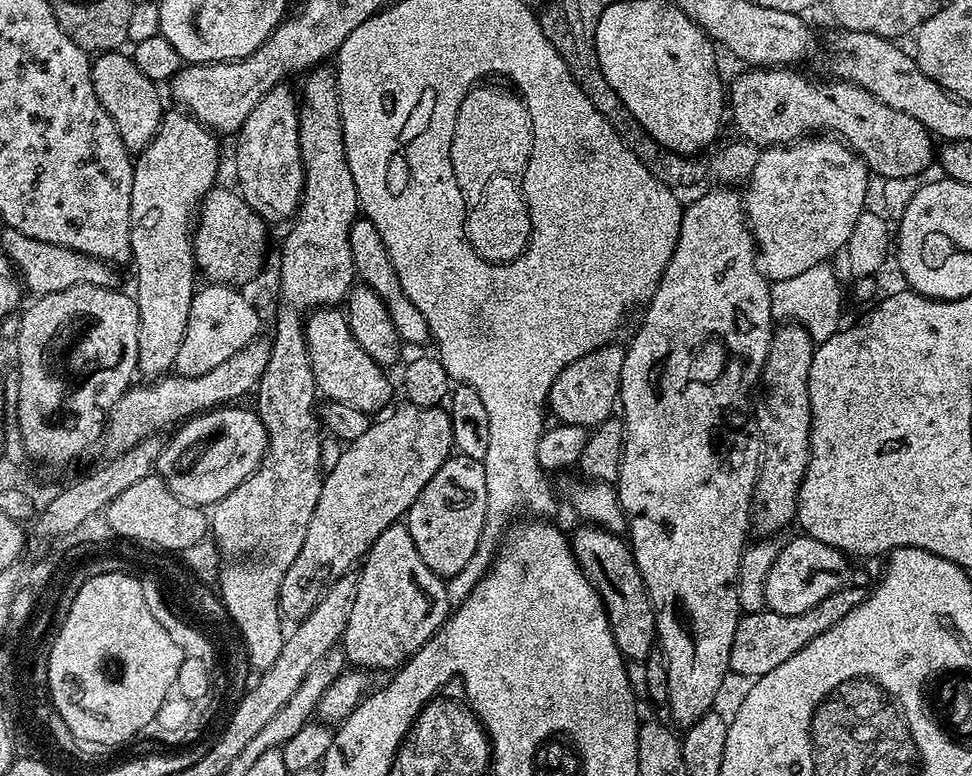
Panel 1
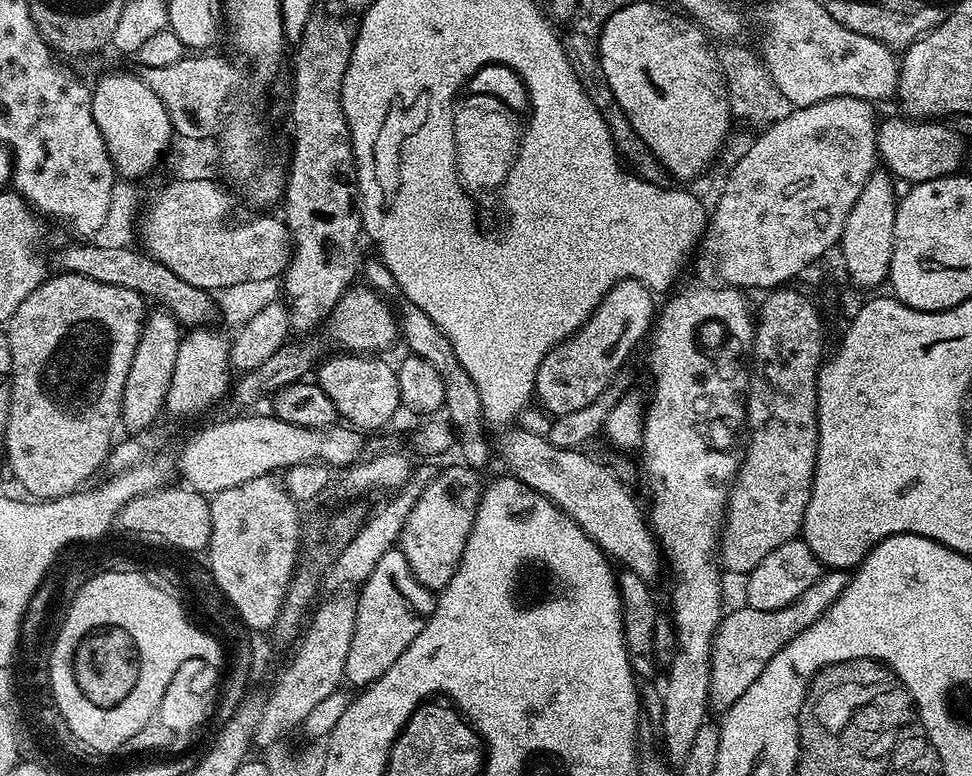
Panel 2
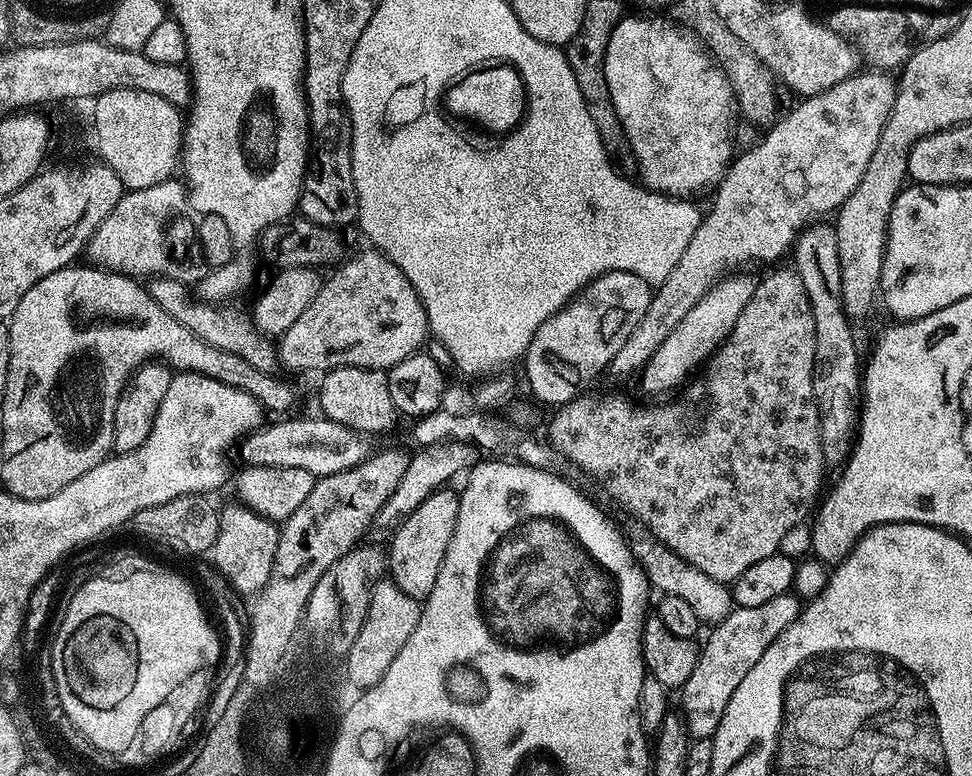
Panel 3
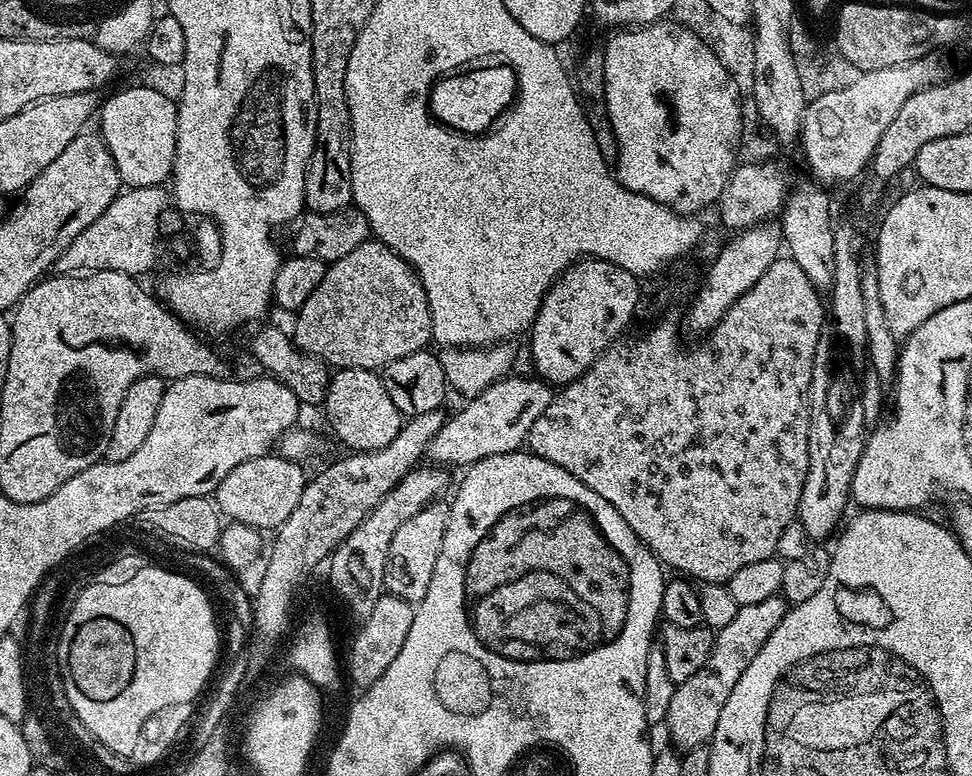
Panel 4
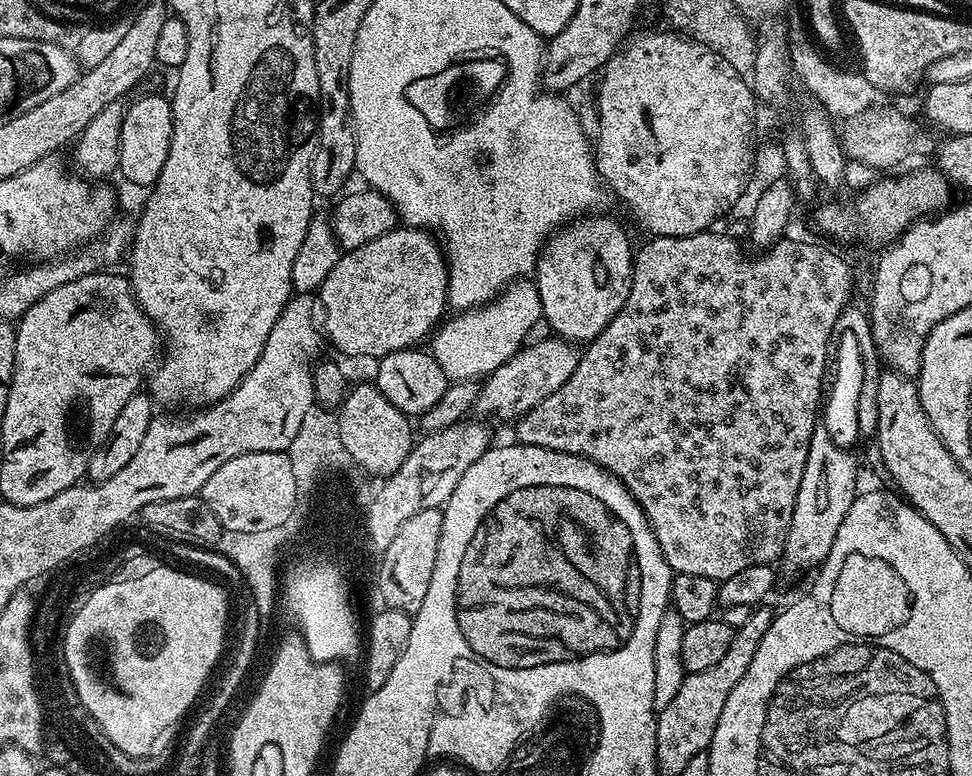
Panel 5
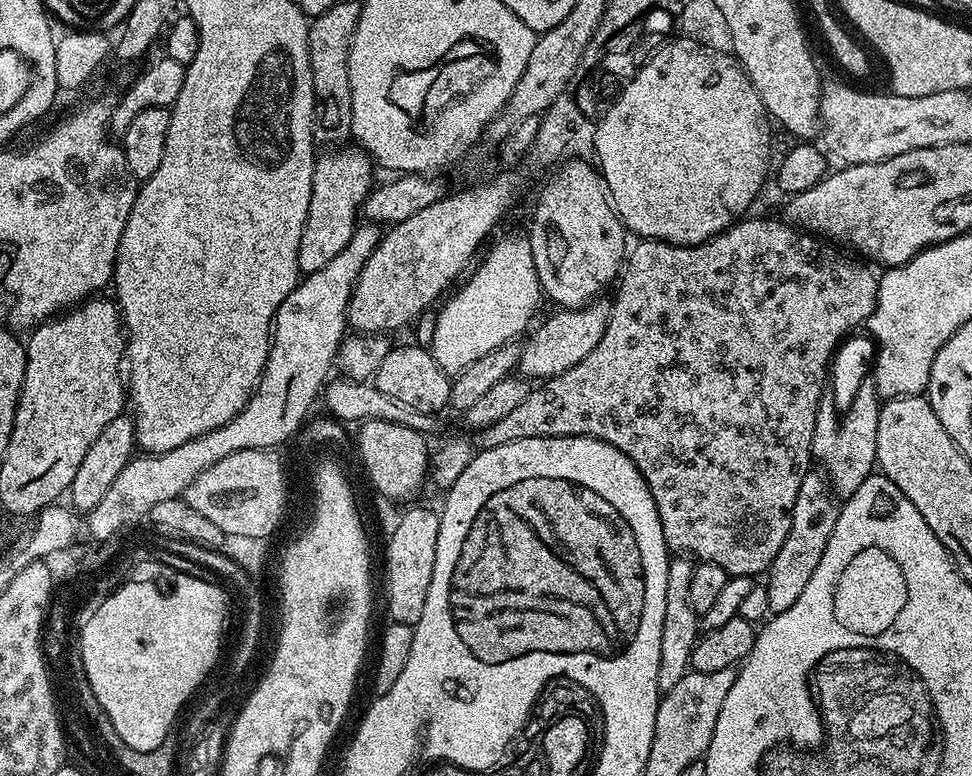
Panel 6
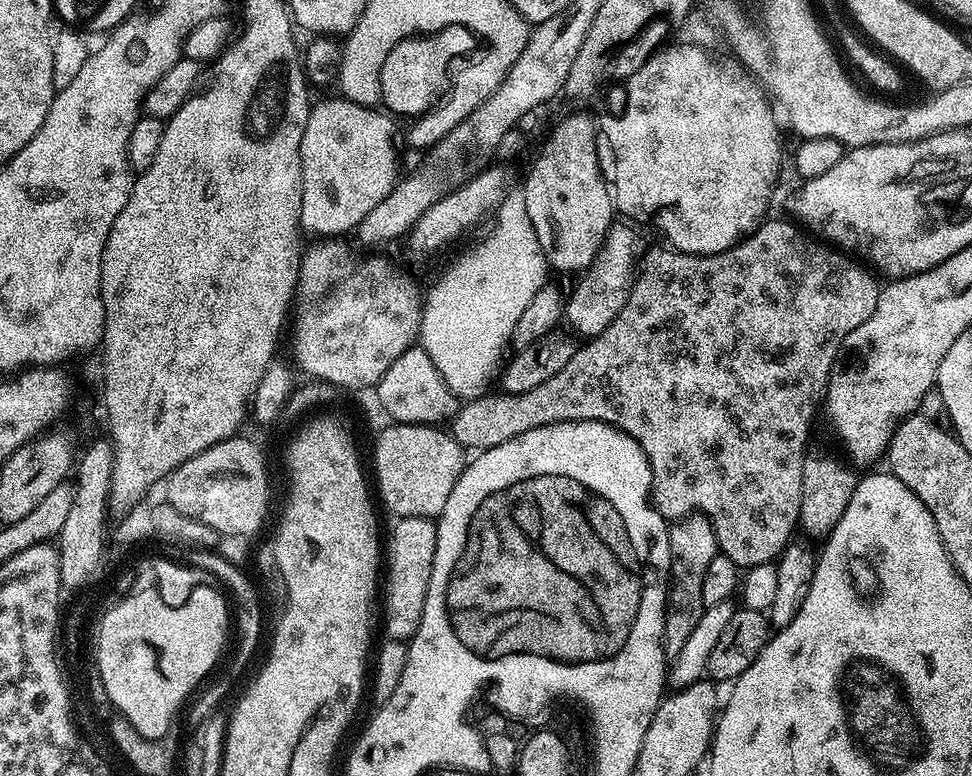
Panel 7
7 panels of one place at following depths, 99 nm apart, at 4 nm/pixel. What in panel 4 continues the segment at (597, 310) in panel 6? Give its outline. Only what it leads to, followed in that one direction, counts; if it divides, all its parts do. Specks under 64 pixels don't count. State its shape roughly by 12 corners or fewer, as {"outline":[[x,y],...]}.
{"outline":[[509,374],[445,419],[433,465],[517,451],[550,406],[545,381]]}

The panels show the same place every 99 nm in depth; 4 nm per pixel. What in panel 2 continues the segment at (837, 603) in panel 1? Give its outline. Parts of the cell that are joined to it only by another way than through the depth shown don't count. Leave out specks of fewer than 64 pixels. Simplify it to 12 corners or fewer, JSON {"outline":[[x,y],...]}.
{"outline":[[844,570],[782,610],[739,606],[716,628],[708,702],[727,712],[766,662],[846,590]]}

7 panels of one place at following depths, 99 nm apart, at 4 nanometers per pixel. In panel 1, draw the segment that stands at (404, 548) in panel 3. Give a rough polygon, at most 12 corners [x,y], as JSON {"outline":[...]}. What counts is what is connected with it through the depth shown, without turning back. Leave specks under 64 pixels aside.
{"outline":[[449,456],[408,507],[422,562],[451,578],[488,513],[483,463]]}

